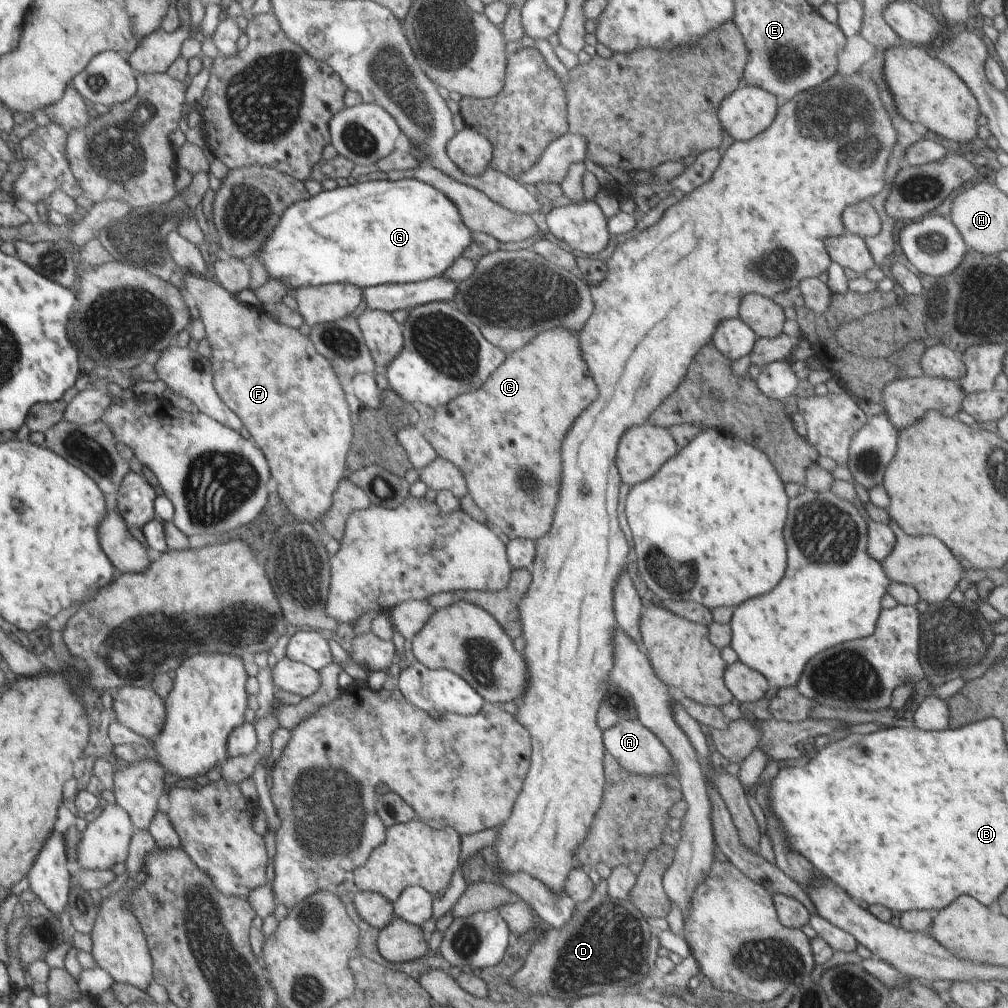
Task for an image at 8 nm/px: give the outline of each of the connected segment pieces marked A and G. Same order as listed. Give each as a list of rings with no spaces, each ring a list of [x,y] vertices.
[[[620,720],[616,725],[603,732],[603,746],[606,753],[610,754],[618,765],[626,771],[653,777],[654,775],[674,774],[677,765],[674,765],[671,754],[662,745],[662,742],[639,720]]]
[[[404,179],[397,182],[391,182],[390,180],[372,180],[372,182],[352,184],[352,186],[349,185],[346,188],[338,187],[334,188],[334,190],[326,190],[320,192],[320,194],[316,194],[316,196],[293,203],[283,211],[272,233],[267,236],[261,248],[257,251],[256,257],[262,263],[262,266],[264,266],[264,270],[268,273],[269,279],[283,283],[293,293],[305,287],[316,287],[335,283],[351,283],[360,288],[371,288],[372,286],[379,286],[385,283],[414,283],[436,276],[442,276],[448,267],[471,244],[471,241],[471,231],[462,223],[461,215],[456,209],[456,206],[432,186],[417,179]]]

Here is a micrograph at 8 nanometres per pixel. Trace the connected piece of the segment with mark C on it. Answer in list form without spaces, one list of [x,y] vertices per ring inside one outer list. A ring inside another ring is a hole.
[[[556,328],[547,332],[539,333],[532,341],[528,341],[524,348],[511,353],[512,358],[506,358],[504,362],[489,378],[486,383],[478,388],[476,391],[466,392],[465,394],[455,397],[446,405],[438,408],[436,414],[432,416],[430,423],[422,424],[421,430],[427,442],[430,442],[437,453],[437,457],[448,460],[454,464],[462,476],[464,476],[467,483],[467,492],[470,493],[472,499],[481,509],[482,513],[486,515],[489,522],[498,523],[504,530],[504,533],[509,536],[509,539],[514,537],[526,538],[532,541],[540,539],[546,530],[551,528],[552,516],[554,516],[554,504],[558,501],[558,486],[560,486],[560,444],[562,444],[562,436],[568,432],[572,420],[594,402],[596,392],[596,384],[586,368],[586,364],[582,364],[580,358],[580,350],[578,350],[578,340],[576,336],[568,334],[562,328]]]

